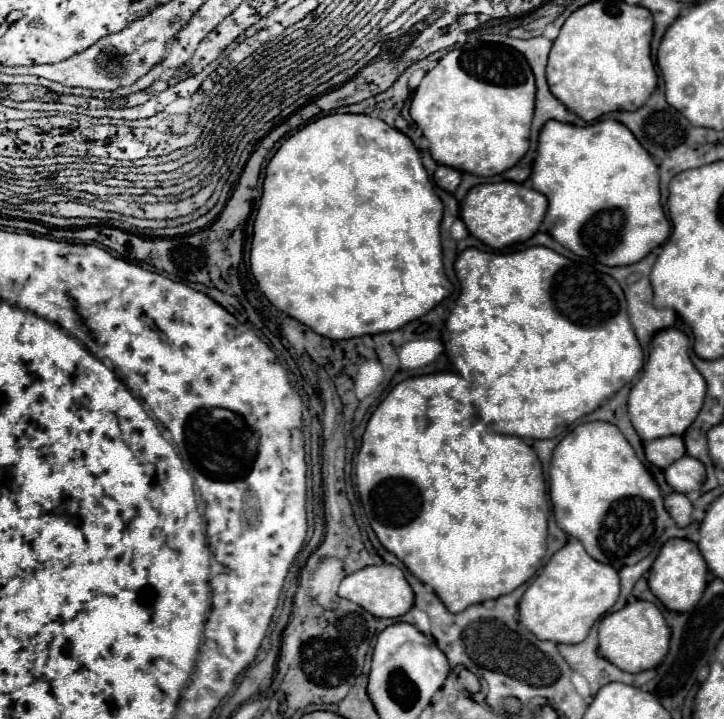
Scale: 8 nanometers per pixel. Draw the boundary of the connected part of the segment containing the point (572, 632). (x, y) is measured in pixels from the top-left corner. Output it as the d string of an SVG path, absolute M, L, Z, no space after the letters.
M570 539L552 555L542 573L530 583L520 599L520 623L540 639L554 643L580 643L590 627L616 603L620 593L618 571L612 565L588 557L580 541Z

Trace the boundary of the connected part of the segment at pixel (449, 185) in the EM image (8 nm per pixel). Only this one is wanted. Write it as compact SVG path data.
M440 165L434 173L434 181L438 187L454 193L454 189L460 185L460 179L462 179L462 173L458 169L452 169L452 167L446 167L446 165Z

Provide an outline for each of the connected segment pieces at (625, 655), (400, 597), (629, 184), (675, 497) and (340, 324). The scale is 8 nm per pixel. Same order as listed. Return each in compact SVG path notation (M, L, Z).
M650 601L628 603L620 611L614 611L602 617L600 627L598 627L600 655L628 673L640 673L646 669L654 669L668 653L668 637L670 637L670 629L664 617L660 609Z
M372 565L372 567L364 567L364 569L344 577L338 595L364 607L374 617L400 617L414 603L414 593L412 593L410 585L406 583L404 573L396 565L378 565L378 567Z
M614 119L586 127L548 121L540 131L530 185L548 197L548 211L540 229L578 257L594 259L606 267L624 267L642 261L670 235L670 223L660 205L658 167L636 137L632 137L630 129Z
M670 493L666 497L666 509L668 509L668 513L672 515L672 519L676 521L678 527L688 527L692 523L692 511L694 511L694 507L688 501L686 495L682 495L682 493Z
M326 115L306 127L298 129L290 139L282 143L276 155L265 168L260 209L254 221L254 239L250 253L250 269L258 281L258 287L268 297L268 301L282 313L308 325L314 333L328 339L352 339L360 335L376 335L386 331L396 331L406 323L426 315L442 299L452 293L452 283L448 281L442 267L442 245L440 245L440 221L442 221L442 201L434 193L430 177L422 165L422 157L414 143L398 129L386 125L384 121L368 115Z

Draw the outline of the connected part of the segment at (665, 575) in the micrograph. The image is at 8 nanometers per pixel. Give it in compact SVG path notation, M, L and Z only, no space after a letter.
M668 539L662 545L662 549L650 569L648 585L650 585L650 591L660 599L660 603L666 609L684 613L684 611L692 609L696 605L696 601L700 601L704 587L706 587L706 577L708 577L708 567L706 567L704 557L700 557L698 545L688 539Z

